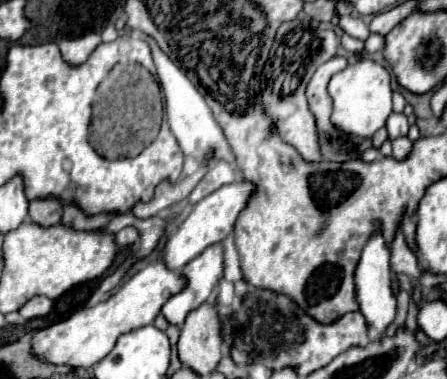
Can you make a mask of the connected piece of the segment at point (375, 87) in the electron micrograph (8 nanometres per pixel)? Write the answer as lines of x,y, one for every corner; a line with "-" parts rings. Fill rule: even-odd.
358,59
354,65
348,65
344,71
336,73
328,85
330,97
334,101
332,123
348,133
360,137
372,137
380,127
384,127
388,115
392,113
392,87
390,73
384,65
372,59

